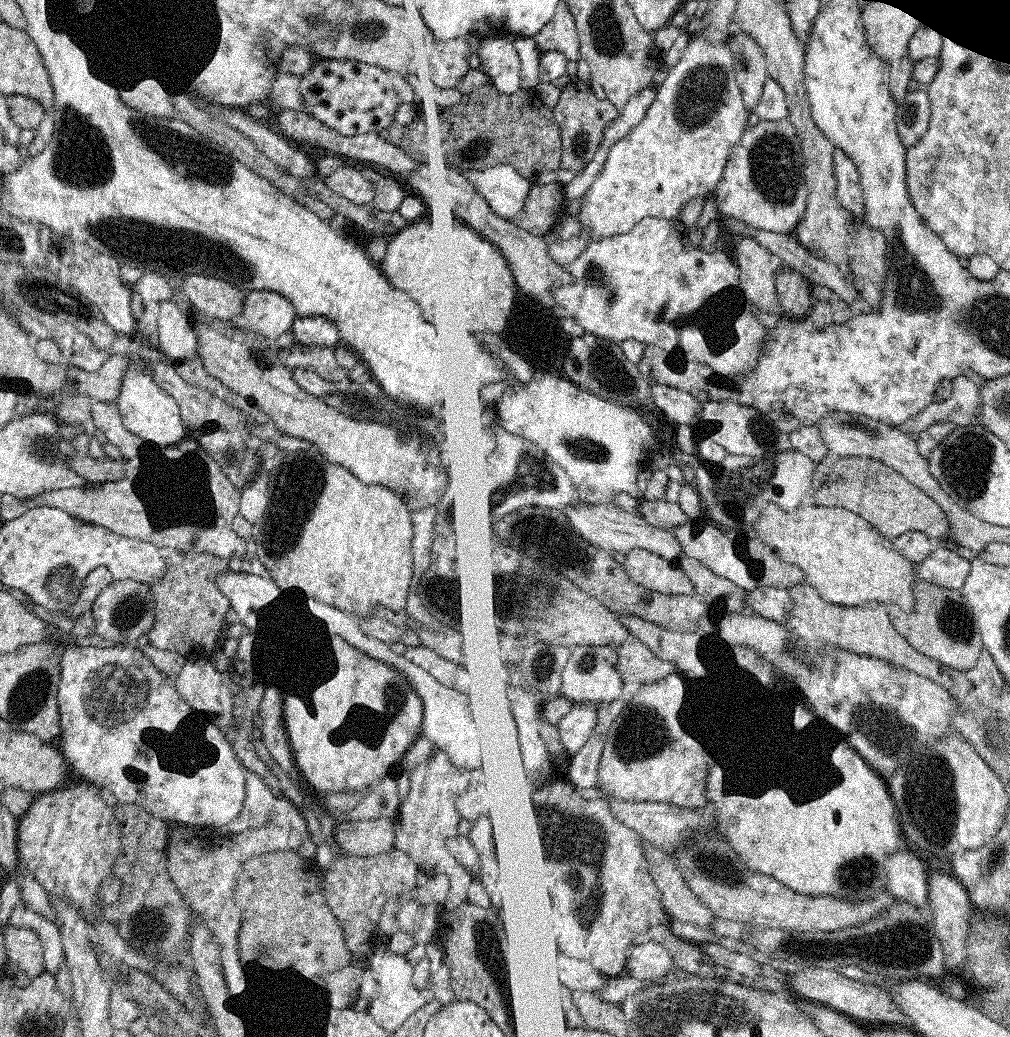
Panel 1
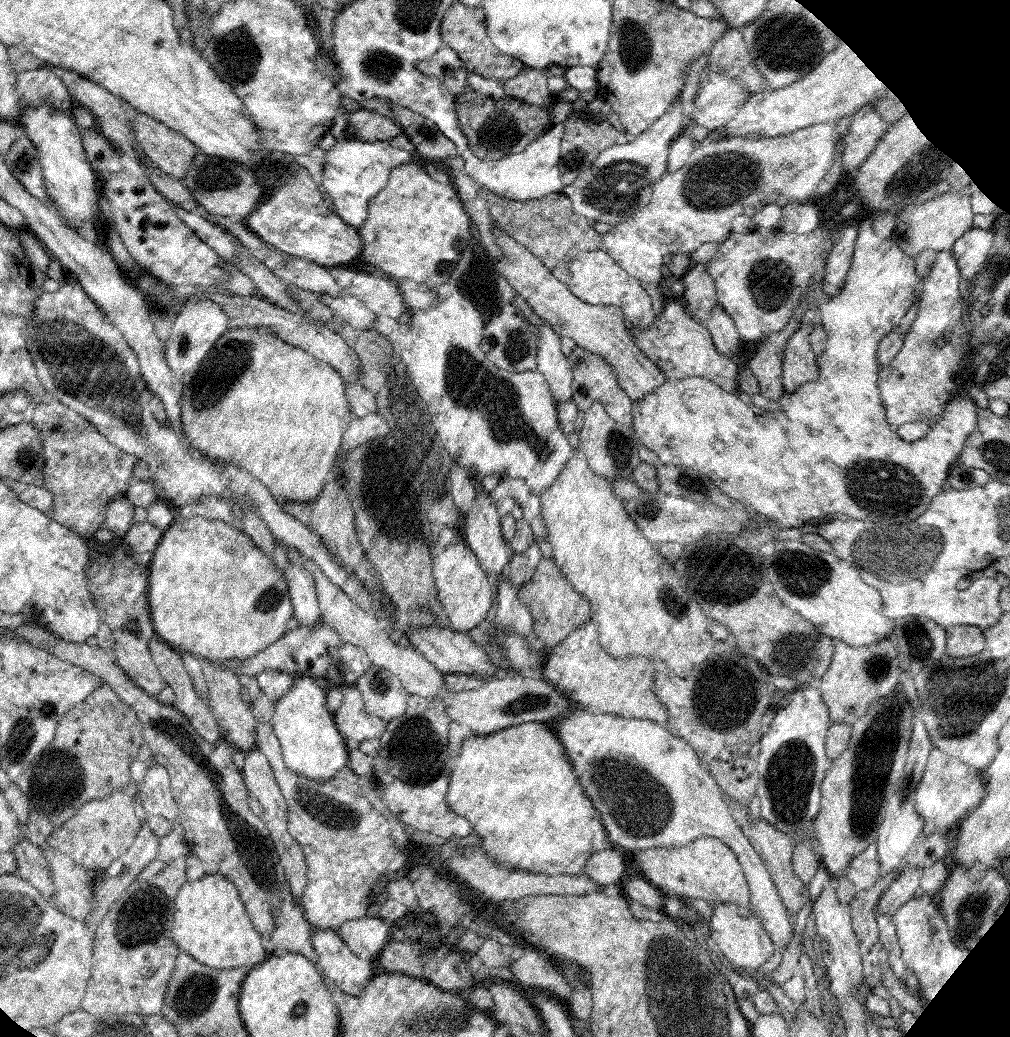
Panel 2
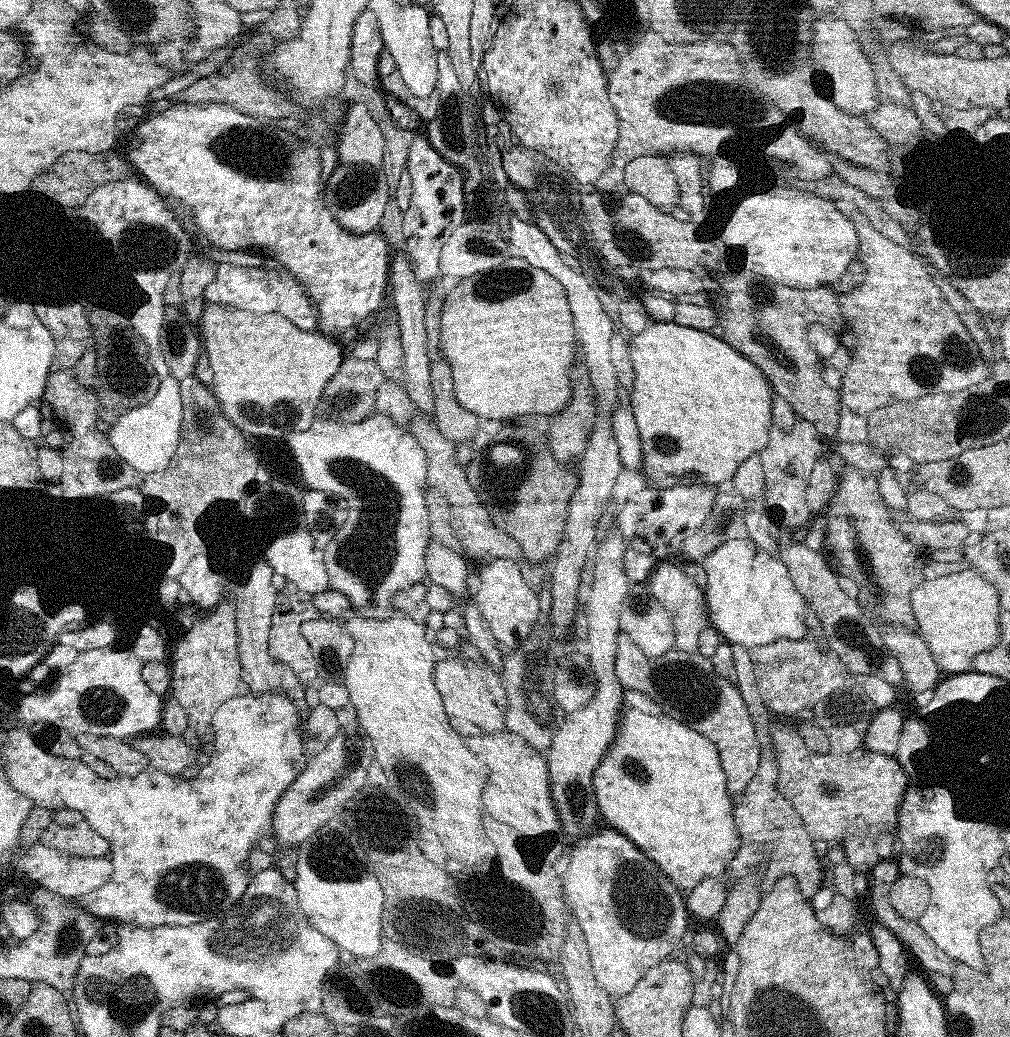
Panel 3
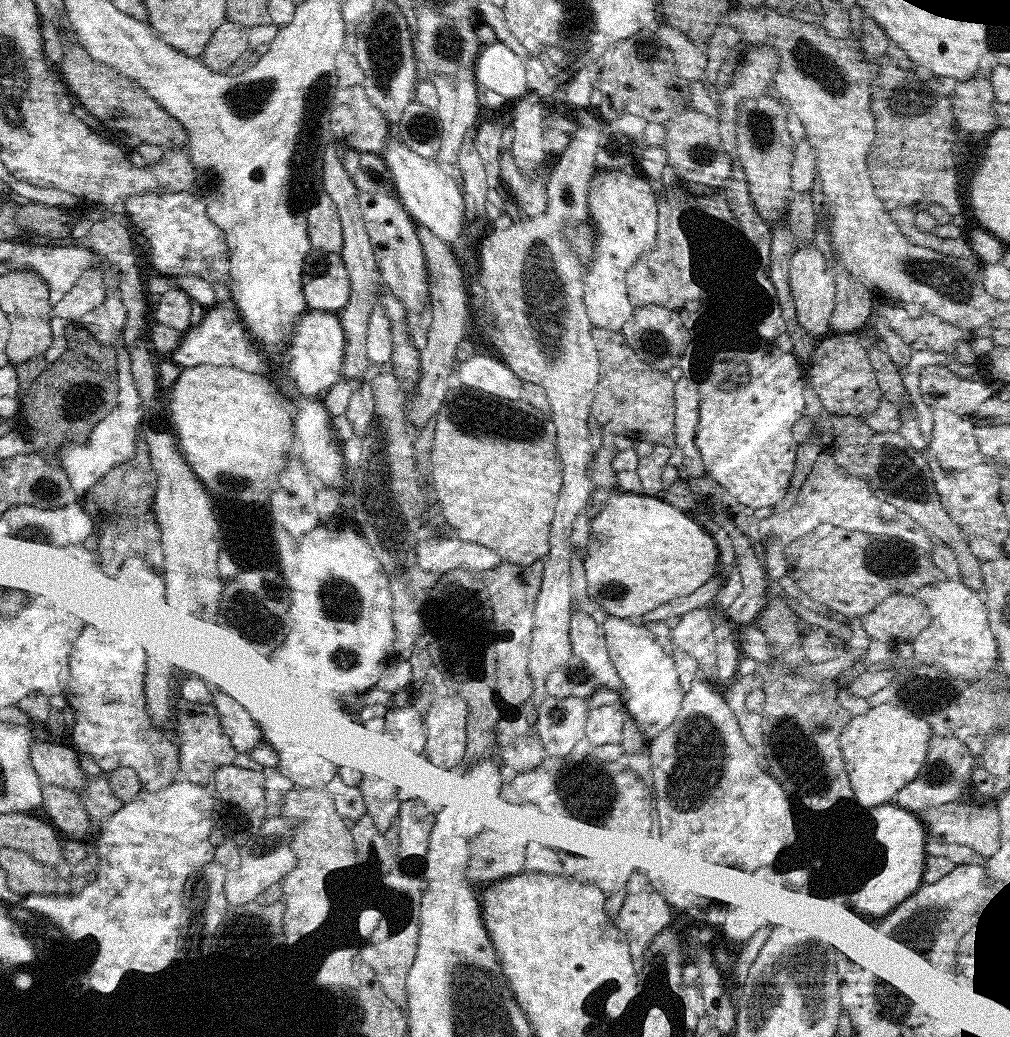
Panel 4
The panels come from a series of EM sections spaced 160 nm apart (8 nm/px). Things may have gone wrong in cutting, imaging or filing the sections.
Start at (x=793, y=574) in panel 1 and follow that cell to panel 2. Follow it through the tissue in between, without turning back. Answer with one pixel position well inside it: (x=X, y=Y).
(x=557, y=610)

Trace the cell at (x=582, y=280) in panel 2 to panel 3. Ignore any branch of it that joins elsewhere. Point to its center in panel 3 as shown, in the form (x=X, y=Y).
(x=204, y=578)

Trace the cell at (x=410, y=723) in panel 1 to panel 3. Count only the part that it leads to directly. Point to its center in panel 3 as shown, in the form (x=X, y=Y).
(x=703, y=400)

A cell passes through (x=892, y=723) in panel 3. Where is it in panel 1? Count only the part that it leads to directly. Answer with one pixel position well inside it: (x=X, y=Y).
(x=649, y=961)

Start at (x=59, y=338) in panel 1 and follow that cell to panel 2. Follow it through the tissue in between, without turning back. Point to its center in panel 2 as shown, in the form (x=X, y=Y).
(x=23, y=160)

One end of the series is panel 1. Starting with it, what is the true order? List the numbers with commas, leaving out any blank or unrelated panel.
1, 4, 2, 3

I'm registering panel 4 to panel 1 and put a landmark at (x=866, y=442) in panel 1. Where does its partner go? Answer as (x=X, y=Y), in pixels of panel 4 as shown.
(x=211, y=928)

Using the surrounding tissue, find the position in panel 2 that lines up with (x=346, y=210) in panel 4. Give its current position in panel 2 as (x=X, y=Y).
(x=146, y=160)

